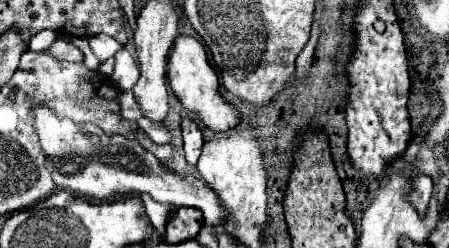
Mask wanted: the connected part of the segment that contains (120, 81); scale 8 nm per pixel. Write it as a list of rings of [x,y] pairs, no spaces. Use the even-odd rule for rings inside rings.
[[[121,49],[115,55],[115,71],[113,71],[111,79],[115,81],[115,85],[121,91],[131,89],[137,83],[137,79],[139,79],[139,67],[137,67],[137,63],[133,61],[133,57],[125,49]]]

